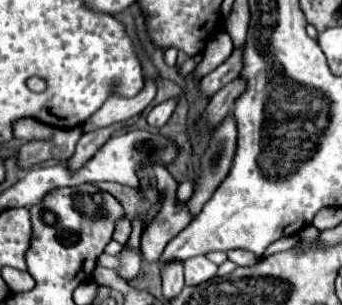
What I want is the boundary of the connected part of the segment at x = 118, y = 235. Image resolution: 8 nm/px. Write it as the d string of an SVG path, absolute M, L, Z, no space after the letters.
M120 217L120 223L116 223L116 229L114 229L114 239L118 243L124 243L124 239L130 237L130 231L132 231L130 221L126 217Z

